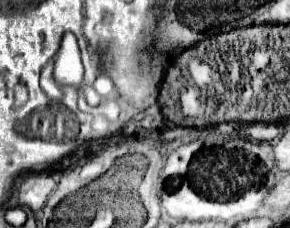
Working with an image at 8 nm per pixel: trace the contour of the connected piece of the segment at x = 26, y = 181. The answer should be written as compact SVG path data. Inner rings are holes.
M25 174L25 176L21 176L21 184L17 188L19 204L25 204L33 212L37 212L45 204L45 200L53 192L53 188L55 188L55 182L51 176Z

